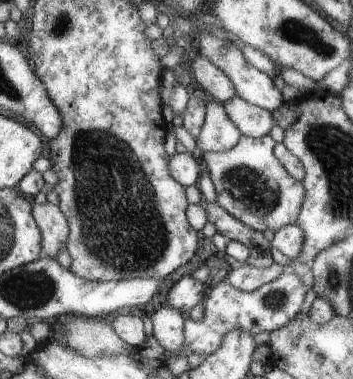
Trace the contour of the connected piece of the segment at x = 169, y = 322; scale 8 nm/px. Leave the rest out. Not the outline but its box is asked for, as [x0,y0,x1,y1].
[151,305,184,350]

